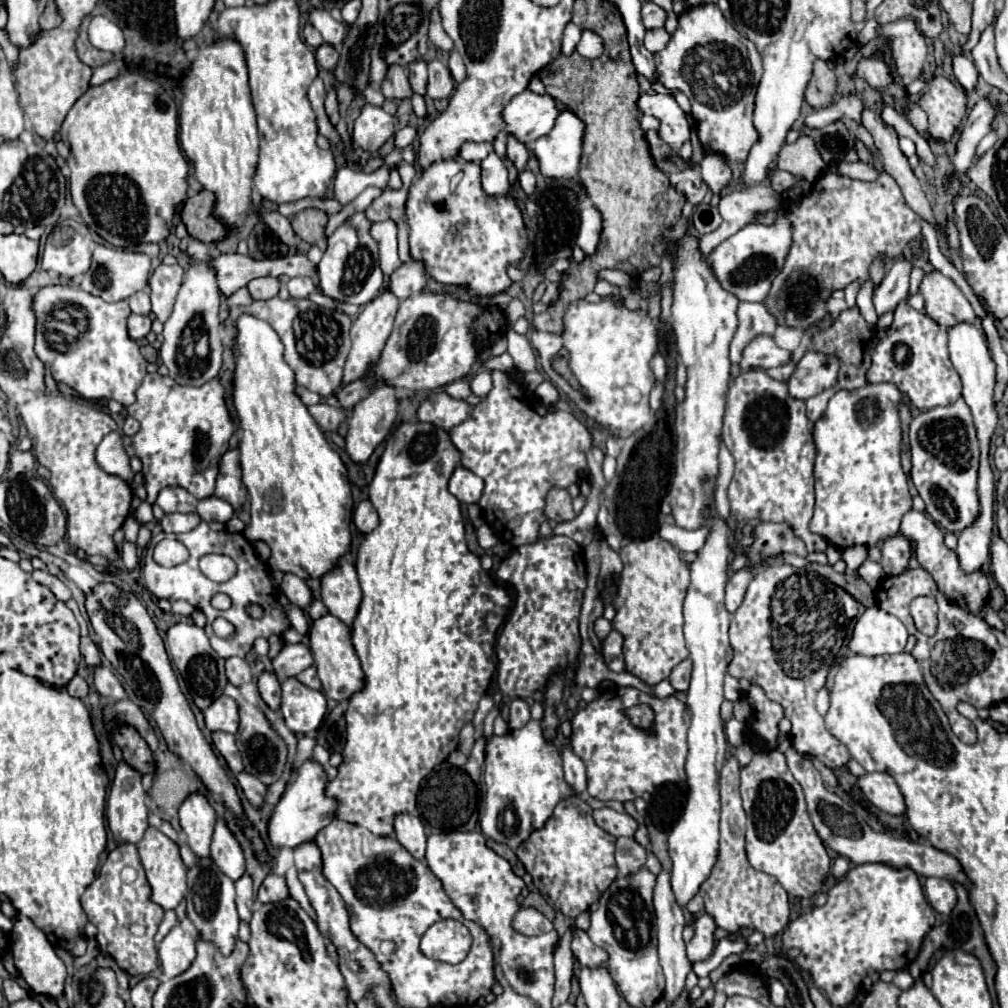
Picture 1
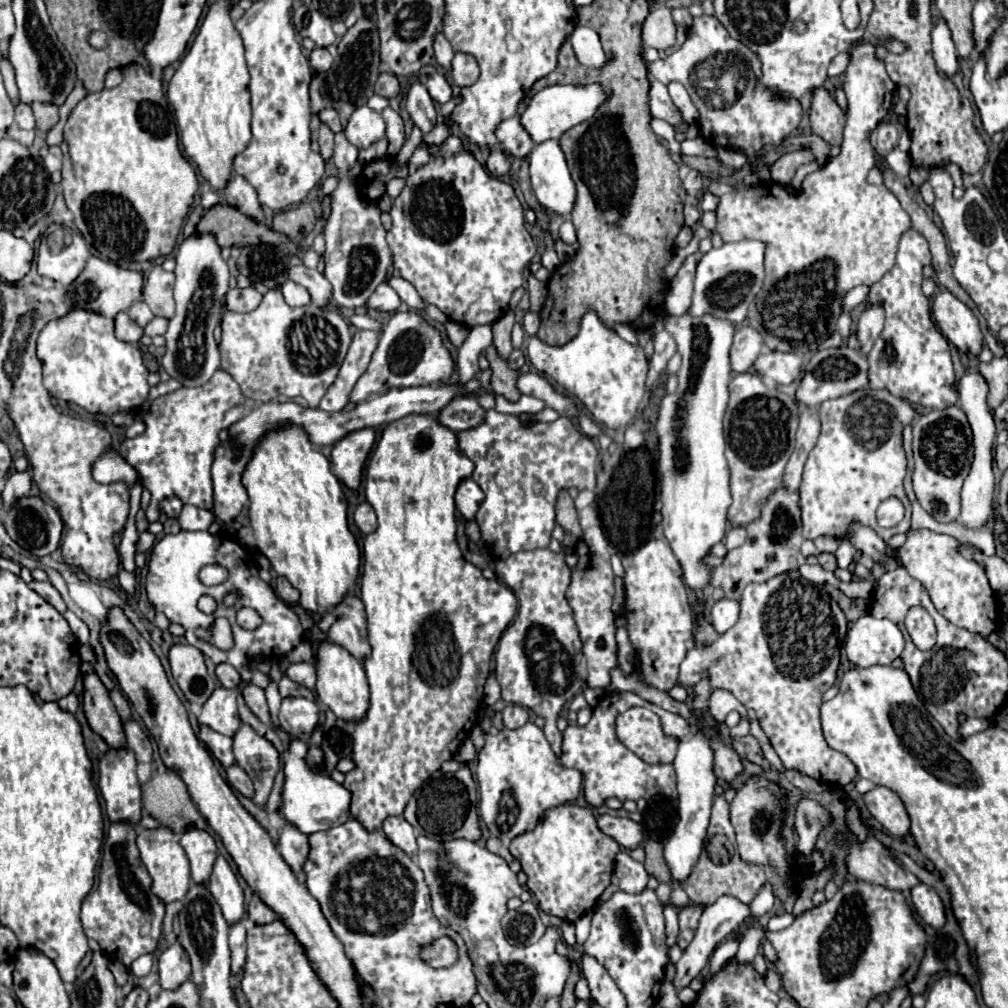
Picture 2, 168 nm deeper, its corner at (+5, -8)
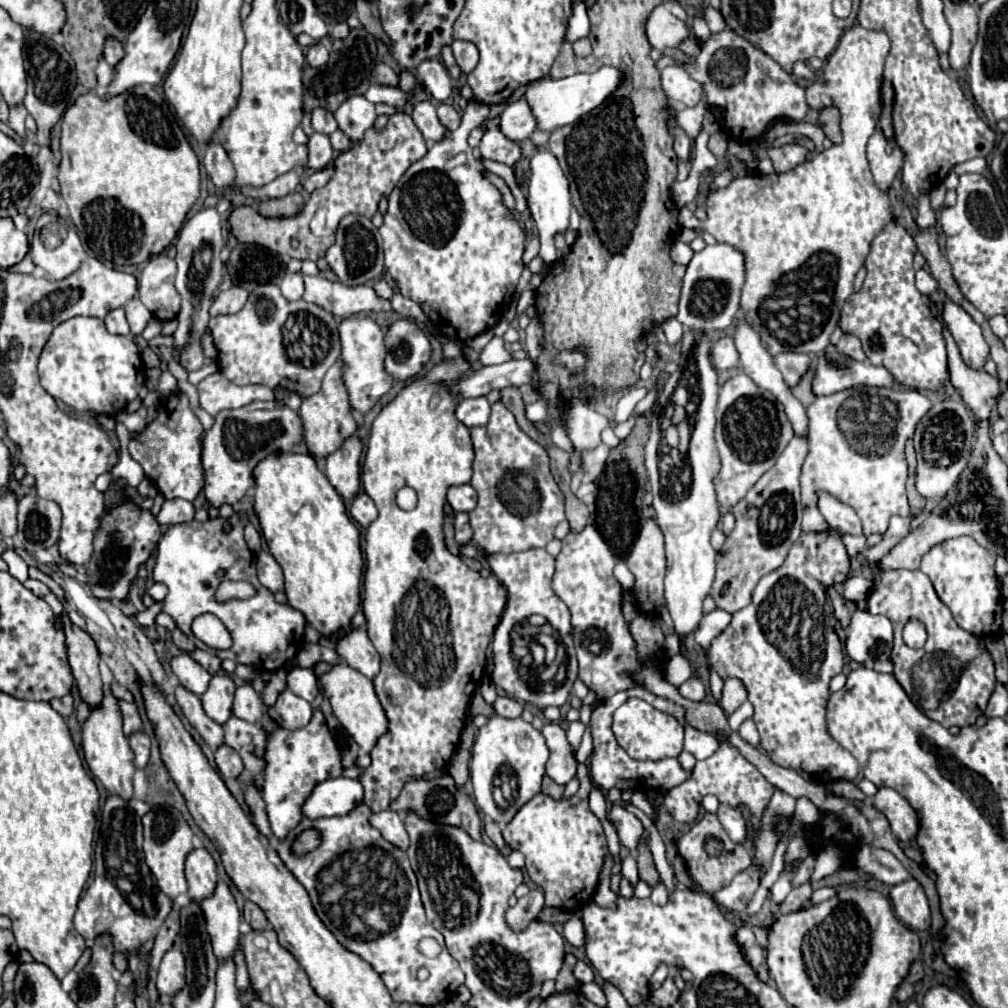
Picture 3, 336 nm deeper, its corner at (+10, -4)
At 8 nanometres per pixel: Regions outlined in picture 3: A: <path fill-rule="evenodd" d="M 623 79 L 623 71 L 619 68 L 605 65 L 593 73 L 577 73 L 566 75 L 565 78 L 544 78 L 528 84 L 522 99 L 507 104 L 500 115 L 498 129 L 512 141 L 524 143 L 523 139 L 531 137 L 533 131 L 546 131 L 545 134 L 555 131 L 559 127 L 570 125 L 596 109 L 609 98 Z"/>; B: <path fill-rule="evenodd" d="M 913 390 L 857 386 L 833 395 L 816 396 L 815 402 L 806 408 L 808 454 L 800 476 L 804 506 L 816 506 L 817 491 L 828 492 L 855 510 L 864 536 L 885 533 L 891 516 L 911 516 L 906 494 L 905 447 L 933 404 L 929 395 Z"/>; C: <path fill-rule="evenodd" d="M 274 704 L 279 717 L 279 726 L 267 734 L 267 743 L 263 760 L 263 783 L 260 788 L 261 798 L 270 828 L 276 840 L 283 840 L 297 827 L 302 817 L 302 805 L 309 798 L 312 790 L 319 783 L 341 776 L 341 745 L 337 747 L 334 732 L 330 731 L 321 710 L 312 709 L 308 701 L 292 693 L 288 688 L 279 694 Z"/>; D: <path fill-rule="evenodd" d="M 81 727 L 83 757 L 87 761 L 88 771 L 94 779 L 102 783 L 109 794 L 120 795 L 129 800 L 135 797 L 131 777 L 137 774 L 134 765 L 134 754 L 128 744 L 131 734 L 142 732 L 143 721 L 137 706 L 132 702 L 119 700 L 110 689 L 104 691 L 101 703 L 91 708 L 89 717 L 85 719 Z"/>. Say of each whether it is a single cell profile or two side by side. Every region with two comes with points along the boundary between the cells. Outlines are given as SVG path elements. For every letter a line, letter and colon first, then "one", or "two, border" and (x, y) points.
A: two, border (524, 96), (534, 115), (537, 130)
B: one
C: two, border (314, 710), (306, 725), (301, 728), (290, 729), (279, 725)
D: two, border (119, 700), (118, 707), (122, 717), (121, 729), (128, 737)

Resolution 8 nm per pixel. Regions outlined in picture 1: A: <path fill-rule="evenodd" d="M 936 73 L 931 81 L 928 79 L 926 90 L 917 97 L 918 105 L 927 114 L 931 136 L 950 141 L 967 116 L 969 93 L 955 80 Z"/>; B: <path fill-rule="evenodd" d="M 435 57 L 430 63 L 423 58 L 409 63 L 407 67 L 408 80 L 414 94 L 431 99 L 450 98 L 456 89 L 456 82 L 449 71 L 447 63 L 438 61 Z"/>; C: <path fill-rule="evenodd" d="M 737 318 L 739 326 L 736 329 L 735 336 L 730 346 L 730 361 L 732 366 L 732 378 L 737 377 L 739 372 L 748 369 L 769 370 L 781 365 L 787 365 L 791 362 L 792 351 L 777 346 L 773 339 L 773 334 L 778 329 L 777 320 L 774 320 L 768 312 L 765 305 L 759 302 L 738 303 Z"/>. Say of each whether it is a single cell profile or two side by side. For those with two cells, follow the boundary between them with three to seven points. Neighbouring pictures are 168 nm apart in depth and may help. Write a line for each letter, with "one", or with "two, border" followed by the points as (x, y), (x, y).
A: one
B: two, border (428, 63), (427, 79), (427, 95)
C: two, border (772, 336), (759, 335), (742, 351), (739, 361), (739, 368), (741, 370)

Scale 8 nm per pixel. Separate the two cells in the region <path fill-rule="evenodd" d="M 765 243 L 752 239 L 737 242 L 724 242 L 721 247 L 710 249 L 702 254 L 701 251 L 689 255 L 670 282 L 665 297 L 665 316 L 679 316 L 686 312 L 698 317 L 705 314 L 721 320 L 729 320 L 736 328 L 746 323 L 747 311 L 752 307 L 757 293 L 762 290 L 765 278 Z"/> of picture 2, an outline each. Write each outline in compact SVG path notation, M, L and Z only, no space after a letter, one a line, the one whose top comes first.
M752 239L724 242L721 247L703 254L693 281L689 313L695 317L709 314L721 320L729 320L736 328L746 323L747 311L752 307L764 283L764 257L765 243Z
M702 252L689 255L670 282L665 297L665 316L679 316L689 312L692 303L693 281Z

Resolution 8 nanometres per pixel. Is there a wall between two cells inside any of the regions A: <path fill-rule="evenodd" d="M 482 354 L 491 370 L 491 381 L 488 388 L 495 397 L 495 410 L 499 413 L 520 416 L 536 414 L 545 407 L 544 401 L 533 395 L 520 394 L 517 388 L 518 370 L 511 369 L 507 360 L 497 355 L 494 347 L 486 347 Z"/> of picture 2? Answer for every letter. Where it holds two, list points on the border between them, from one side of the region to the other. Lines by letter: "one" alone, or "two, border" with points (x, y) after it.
A: two, border (494, 394), (502, 394), (511, 401), (516, 400), (521, 394)

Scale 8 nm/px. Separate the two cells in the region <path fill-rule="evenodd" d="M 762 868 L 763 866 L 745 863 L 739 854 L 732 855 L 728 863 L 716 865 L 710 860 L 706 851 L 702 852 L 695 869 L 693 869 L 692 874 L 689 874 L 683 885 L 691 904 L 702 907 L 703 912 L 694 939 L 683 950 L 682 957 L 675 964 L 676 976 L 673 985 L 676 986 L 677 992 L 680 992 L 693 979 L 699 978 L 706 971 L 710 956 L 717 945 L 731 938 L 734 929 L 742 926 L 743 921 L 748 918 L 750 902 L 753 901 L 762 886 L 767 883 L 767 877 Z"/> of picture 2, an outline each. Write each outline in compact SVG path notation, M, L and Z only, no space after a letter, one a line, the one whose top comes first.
M703 851L695 869L693 869L692 874L689 874L687 881L685 881L683 889L686 890L691 904L702 908L713 905L713 902L723 896L735 897L740 902L750 904L760 889L762 889L762 886L767 883L767 877L764 875L765 872L762 868L763 866L745 863L739 857L739 854L732 855L728 863L716 865L716 863L710 860L708 853Z
M723 896L713 902L713 905L703 908L702 916L700 916L699 925L694 934L694 939L683 950L683 955L675 964L676 976L673 980L673 985L676 986L677 992L680 992L684 987L695 978L699 978L709 966L710 956L716 949L717 945L724 940L731 938L732 932L738 926L742 926L743 921L750 915L749 904L740 902L739 899L731 896Z

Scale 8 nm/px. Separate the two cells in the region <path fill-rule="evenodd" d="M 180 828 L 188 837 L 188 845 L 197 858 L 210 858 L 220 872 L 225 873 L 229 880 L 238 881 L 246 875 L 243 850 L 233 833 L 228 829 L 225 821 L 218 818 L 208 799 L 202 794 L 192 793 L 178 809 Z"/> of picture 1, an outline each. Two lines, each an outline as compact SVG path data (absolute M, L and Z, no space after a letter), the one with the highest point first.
M192 793L178 809L180 828L188 837L188 845L197 858L210 858L210 846L218 815L208 799Z
M217 818L213 833L210 859L214 861L220 872L229 877L229 880L238 881L246 875L243 850L225 821L220 818Z

